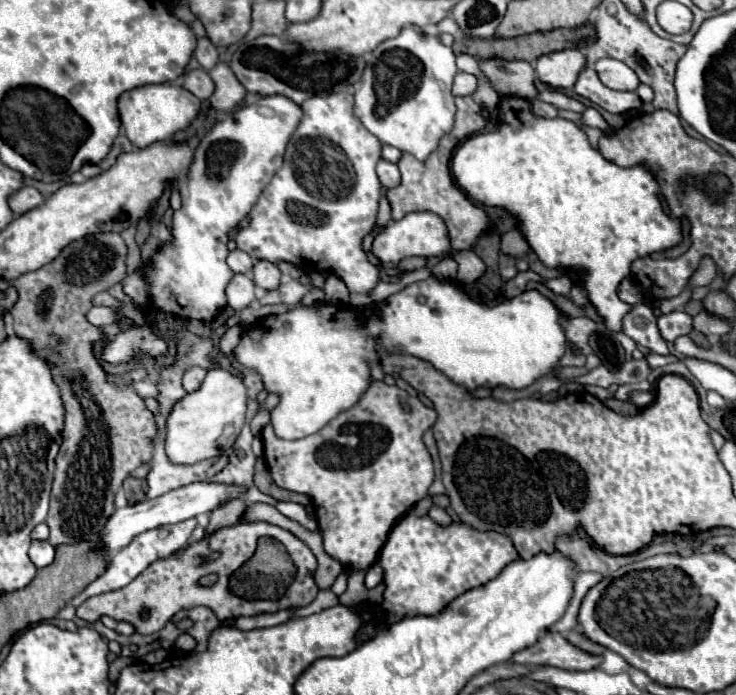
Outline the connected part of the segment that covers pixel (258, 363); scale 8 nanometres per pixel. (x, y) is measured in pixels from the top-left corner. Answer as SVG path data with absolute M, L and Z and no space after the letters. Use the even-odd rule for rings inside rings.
M429 278L409 284L401 292L389 296L387 308L379 310L379 314L371 316L367 322L361 322L361 316L355 308L333 304L319 304L309 308L299 306L281 316L269 316L243 332L243 338L233 354L243 366L255 368L263 376L267 392L277 392L281 396L279 404L271 410L271 424L275 428L275 434L283 440L297 440L315 434L339 412L351 408L361 398L371 378L369 364L379 360L375 350L377 342L383 342L383 346L393 352L403 352L429 360L445 376L449 376L457 384L467 386L469 390L475 390L479 386L525 388L541 374L557 366L559 358L565 352L565 334L559 326L559 310L537 290L523 292L513 300L505 300L499 306L491 308L483 302L473 300L461 286L453 282ZM417 296L425 296L425 302L419 304Z

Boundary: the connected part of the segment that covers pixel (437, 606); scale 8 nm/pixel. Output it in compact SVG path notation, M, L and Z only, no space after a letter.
M409 512L393 526L377 558L385 584L383 602L377 610L387 624L409 616L435 616L453 598L497 578L497 574L517 558L519 554L507 534L473 530L463 522L441 526L429 516L419 518Z

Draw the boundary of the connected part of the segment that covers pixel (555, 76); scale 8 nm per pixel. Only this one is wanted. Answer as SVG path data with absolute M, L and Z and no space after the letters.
M565 48L545 54L537 60L537 76L553 88L569 90L575 86L579 72L587 66L587 58L577 48Z

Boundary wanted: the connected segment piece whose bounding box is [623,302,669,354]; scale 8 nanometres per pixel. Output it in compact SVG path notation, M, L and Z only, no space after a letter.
M639 302L633 310L623 318L623 332L637 342L637 346L649 348L655 354L669 354L667 342L661 338L657 330L657 318L653 310Z

